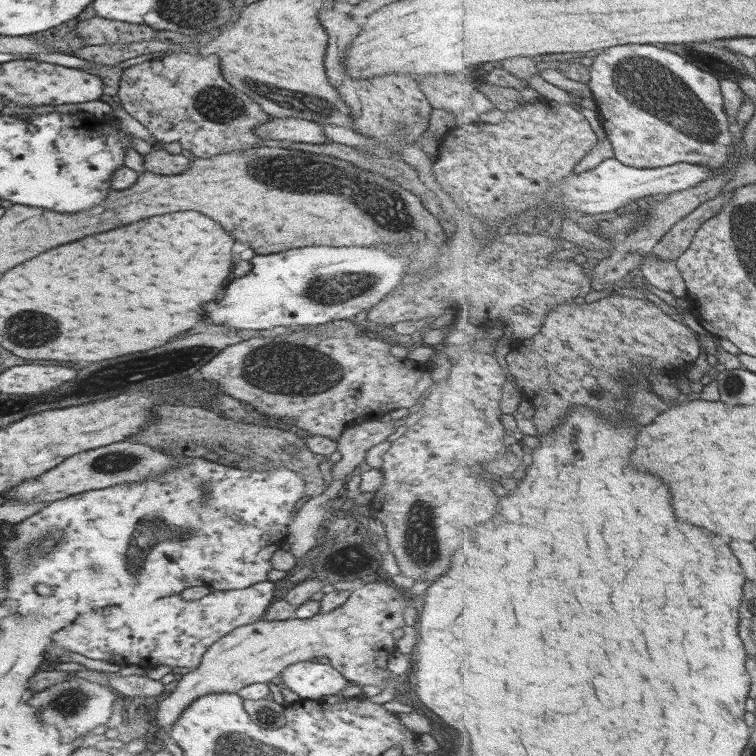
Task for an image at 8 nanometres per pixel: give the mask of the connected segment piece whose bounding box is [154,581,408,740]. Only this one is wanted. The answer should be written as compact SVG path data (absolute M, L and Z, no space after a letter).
M383 581L359 583L343 604L331 612L318 613L307 619L265 621L238 626L218 638L202 654L200 663L177 682L168 696L156 704L155 724L166 739L168 728L191 702L205 694L236 693L253 683L277 681L283 668L295 662L325 657L348 682L375 686L382 690L393 673L387 670L387 656L396 652L390 639L392 631L403 628L402 611L406 593Z

